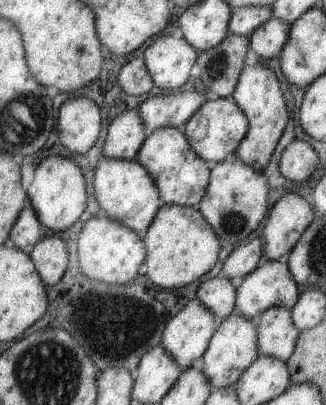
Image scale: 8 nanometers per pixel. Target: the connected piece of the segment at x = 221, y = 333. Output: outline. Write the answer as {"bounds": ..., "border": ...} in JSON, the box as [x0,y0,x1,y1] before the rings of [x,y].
{"bounds":[198,315,258,388],"border":[[[228,315],[218,322],[217,329],[210,337],[208,347],[200,358],[198,366],[211,388],[230,387],[258,355],[255,322],[241,315]]]}

